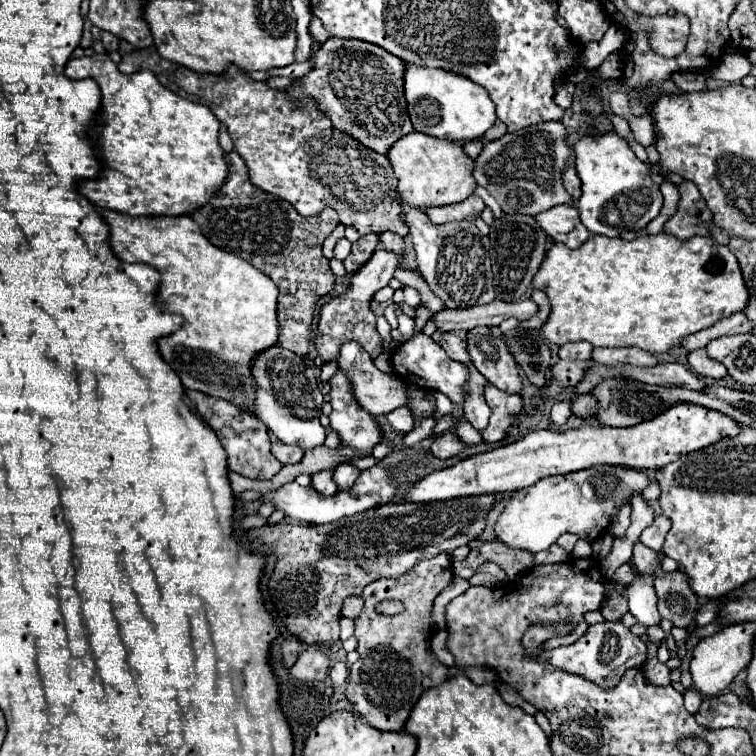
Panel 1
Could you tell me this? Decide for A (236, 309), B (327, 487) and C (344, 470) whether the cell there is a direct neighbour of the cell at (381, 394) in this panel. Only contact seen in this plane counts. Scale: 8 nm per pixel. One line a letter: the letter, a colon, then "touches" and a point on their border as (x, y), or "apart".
A: apart
B: apart
C: apart

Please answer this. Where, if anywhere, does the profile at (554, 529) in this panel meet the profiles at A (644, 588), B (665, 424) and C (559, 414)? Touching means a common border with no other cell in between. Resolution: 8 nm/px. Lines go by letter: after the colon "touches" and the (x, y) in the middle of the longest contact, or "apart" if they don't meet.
A: apart
B: touches (578, 471)
C: apart

